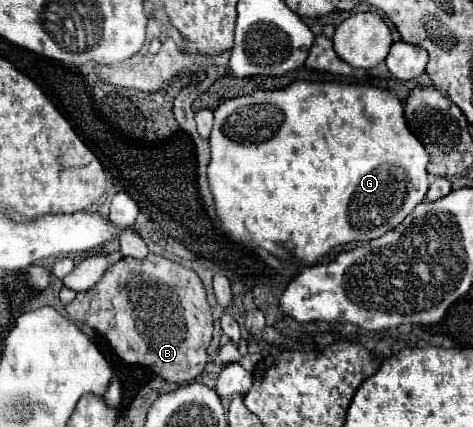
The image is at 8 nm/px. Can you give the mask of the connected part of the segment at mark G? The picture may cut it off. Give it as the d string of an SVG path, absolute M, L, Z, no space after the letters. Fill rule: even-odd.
M296 81L278 91L256 91L254 95L242 95L234 99L226 99L214 111L214 127L210 133L210 165L208 165L208 181L210 191L214 193L214 207L220 221L220 231L234 243L240 243L250 249L264 249L274 257L292 259L296 263L318 263L324 255L328 255L334 247L358 241L372 241L382 237L384 233L392 231L408 213L414 211L418 203L424 201L428 191L428 153L424 145L412 135L406 125L404 109L400 99L378 87L370 85L348 85L348 83L310 83L310 81Z

